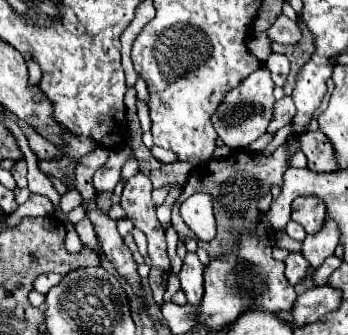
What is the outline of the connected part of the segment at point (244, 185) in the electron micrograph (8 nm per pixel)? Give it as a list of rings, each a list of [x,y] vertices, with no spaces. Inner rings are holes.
[[[281,146],[273,156],[267,156],[267,158],[259,158],[251,152],[233,152],[229,158],[221,158],[221,160],[209,160],[209,162],[203,162],[201,166],[197,166],[185,186],[183,186],[183,194],[179,196],[177,204],[173,206],[173,228],[177,230],[179,234],[179,240],[185,242],[185,236],[191,236],[195,238],[195,234],[189,230],[189,226],[183,222],[181,214],[179,214],[179,208],[181,208],[181,202],[185,202],[185,198],[189,198],[193,192],[207,192],[213,196],[213,204],[215,204],[215,216],[217,216],[217,236],[211,240],[211,242],[201,242],[197,240],[199,246],[205,246],[205,250],[209,252],[211,258],[217,258],[221,254],[227,254],[231,252],[237,242],[235,242],[235,234],[239,228],[253,228],[257,224],[257,216],[259,216],[259,208],[257,208],[257,200],[261,196],[265,196],[271,188],[271,184],[277,184],[281,186],[283,184],[283,174],[287,170],[287,162],[289,162],[291,154],[285,152],[285,146]]]

